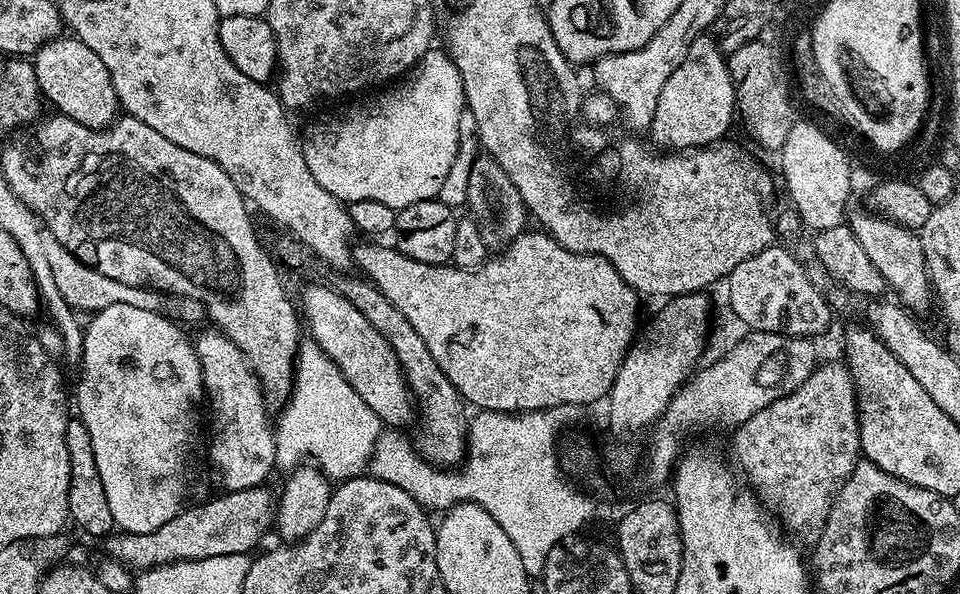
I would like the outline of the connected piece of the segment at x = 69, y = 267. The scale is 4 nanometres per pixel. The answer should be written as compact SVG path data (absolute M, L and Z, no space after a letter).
M48 229L40 230L41 247L45 253L46 262L49 263L50 274L53 275L54 284L58 287L58 292L62 294L62 298L71 305L74 310L88 312L87 314L95 314L102 309L106 309L112 305L130 305L139 306L144 310L162 313L170 320L179 321L181 297L172 293L164 293L157 289L146 286L132 287L129 284L117 282L112 278L98 271L93 265L78 259L75 253L66 250L64 246L57 242Z

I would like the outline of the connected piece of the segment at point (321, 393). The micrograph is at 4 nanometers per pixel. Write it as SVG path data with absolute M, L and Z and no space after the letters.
M315 342L301 343L296 353L296 378L292 395L274 424L277 461L296 466L309 456L329 481L343 482L361 475L369 467L375 443L382 431L380 420L358 398L354 386L338 370L336 363Z

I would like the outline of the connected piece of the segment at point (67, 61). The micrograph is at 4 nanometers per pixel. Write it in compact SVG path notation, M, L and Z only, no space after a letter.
M57 38L35 52L36 77L41 93L61 116L68 116L87 128L106 128L118 116L116 91L102 58L81 40Z

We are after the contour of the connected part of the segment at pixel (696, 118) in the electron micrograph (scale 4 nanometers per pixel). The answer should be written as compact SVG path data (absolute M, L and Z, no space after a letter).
M711 35L694 38L686 50L686 58L666 78L662 94L658 94L658 106L654 106L654 118L650 140L660 150L691 150L715 145L728 132L732 116L737 115L736 91L730 78L728 61L720 45Z

